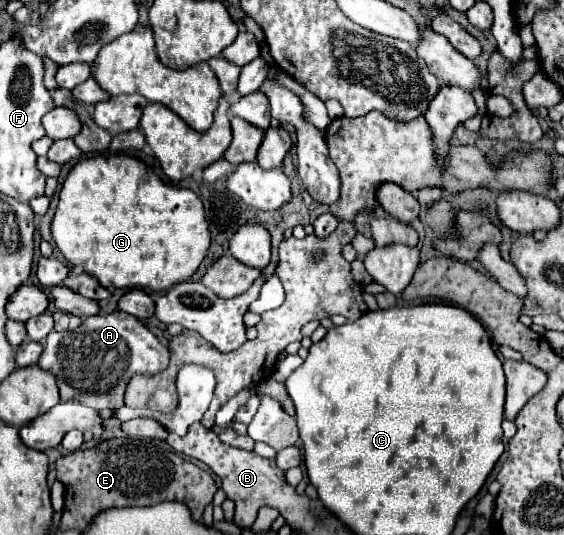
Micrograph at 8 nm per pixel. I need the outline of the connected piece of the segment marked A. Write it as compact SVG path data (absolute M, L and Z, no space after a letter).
M121 310L111 314L87 316L81 326L69 332L51 332L45 338L45 348L39 366L57 376L61 400L79 400L81 404L103 410L123 406L123 394L133 374L157 374L169 364L169 350L159 338L141 324L135 316Z

